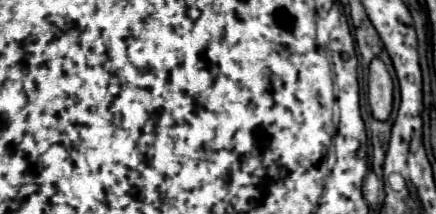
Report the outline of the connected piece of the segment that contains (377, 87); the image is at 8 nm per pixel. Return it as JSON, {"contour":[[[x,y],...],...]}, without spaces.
{"contour":[[[376,57],[370,63],[370,75],[368,75],[368,99],[372,115],[378,121],[388,119],[392,111],[392,77],[386,69],[386,65]]]}

